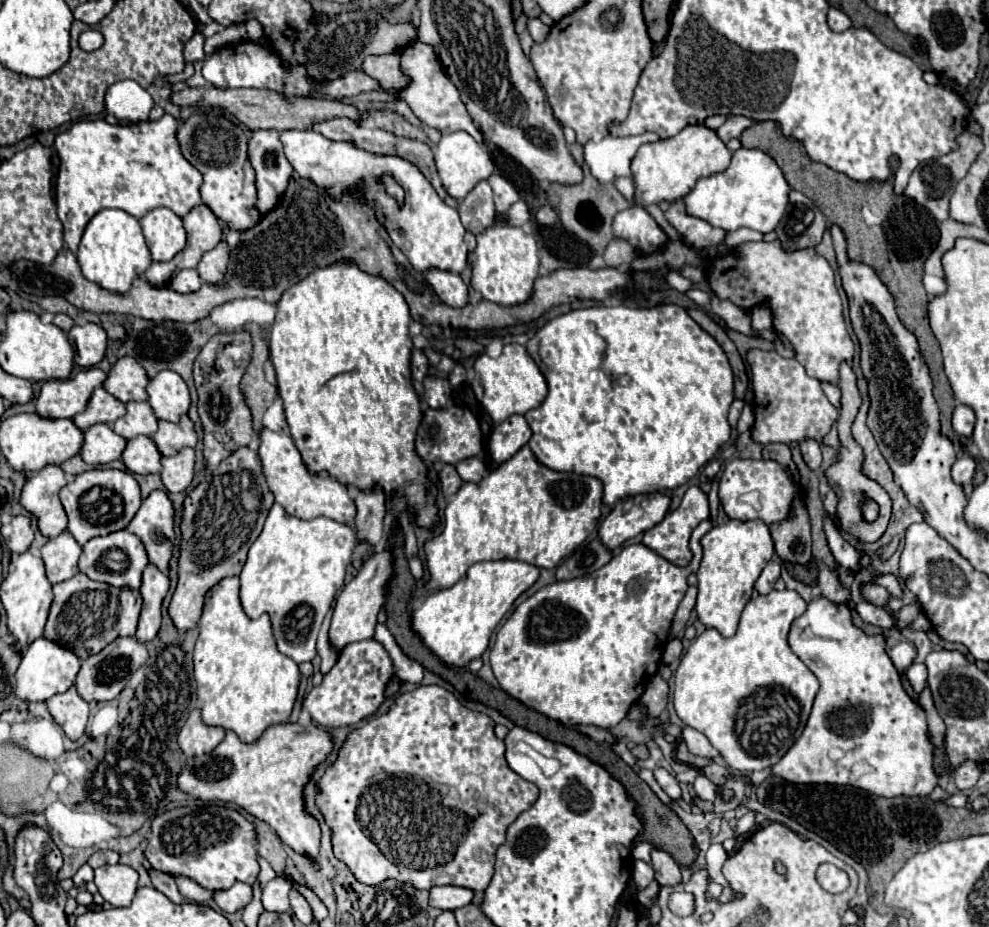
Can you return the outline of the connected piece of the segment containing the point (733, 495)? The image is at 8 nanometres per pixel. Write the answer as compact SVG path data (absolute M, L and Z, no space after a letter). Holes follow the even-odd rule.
M734 459L732 463L726 465L722 477L720 477L720 485L718 485L718 497L720 503L726 511L726 515L730 519L738 519L738 521L754 521L760 519L764 521L768 527L776 521L786 521L788 513L792 513L792 501L796 501L796 493L798 485L786 475L786 471L782 469L780 463L770 461L770 459ZM756 493L758 499L756 503L744 503L742 497Z

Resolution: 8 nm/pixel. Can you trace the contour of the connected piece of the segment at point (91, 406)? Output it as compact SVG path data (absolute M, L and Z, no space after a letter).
M98 387L92 393L86 411L78 413L72 421L84 431L96 423L112 425L116 419L124 417L124 413L126 413L126 405L122 401L118 401L116 397L112 397L104 387Z

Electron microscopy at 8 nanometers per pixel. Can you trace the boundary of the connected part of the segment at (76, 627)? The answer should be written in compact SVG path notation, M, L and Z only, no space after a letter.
M76 573L72 579L54 585L54 603L50 607L44 637L72 649L80 659L100 653L108 643L118 637L136 633L140 617L140 591L138 589L116 589Z

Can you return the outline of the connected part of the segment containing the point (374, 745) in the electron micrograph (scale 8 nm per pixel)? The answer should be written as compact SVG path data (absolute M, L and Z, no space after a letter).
M438 685L416 687L412 693L400 695L388 713L374 717L366 725L350 731L344 747L338 753L336 763L328 767L324 777L318 781L318 787L320 787L320 795L316 799L316 805L320 807L326 823L332 829L334 855L352 869L358 881L366 885L378 885L380 881L392 877L402 883L410 883L416 889L430 889L432 885L460 885L460 887L472 889L476 895L482 895L492 879L494 855L496 855L496 849L504 843L508 825L512 825L512 821L516 821L516 817L522 811L530 809L532 803L538 799L538 787L522 779L518 773L514 773L508 767L506 755L504 755L504 741L500 741L494 735L494 721L484 713L478 713L460 705L460 701L450 691Z

